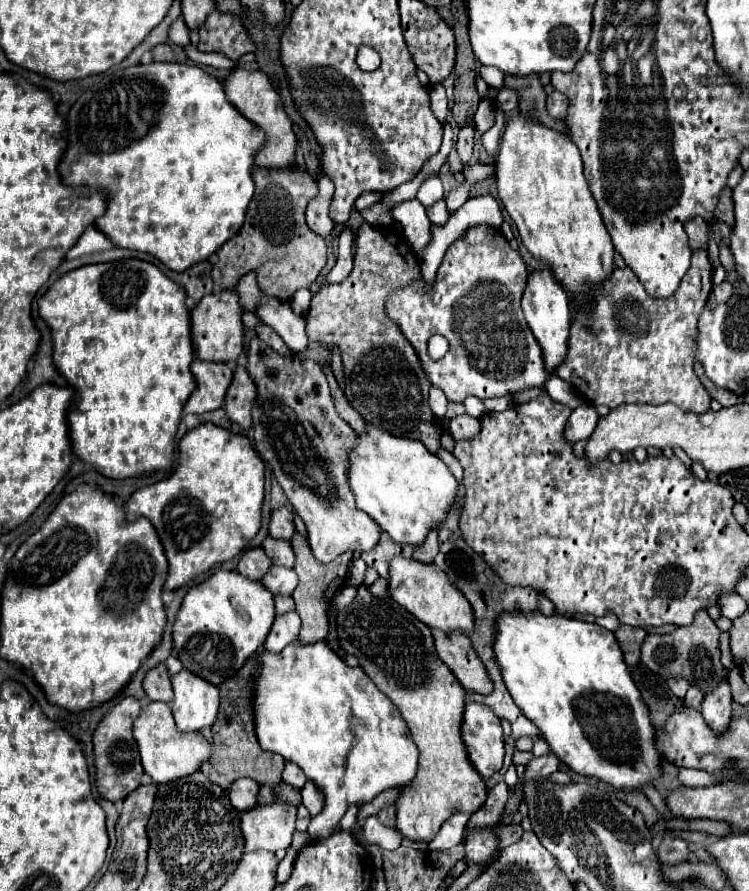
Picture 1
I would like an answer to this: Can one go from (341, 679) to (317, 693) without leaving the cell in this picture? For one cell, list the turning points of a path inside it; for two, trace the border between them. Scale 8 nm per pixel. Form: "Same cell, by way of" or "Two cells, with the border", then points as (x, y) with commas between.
Same cell, by way of (319, 697)

